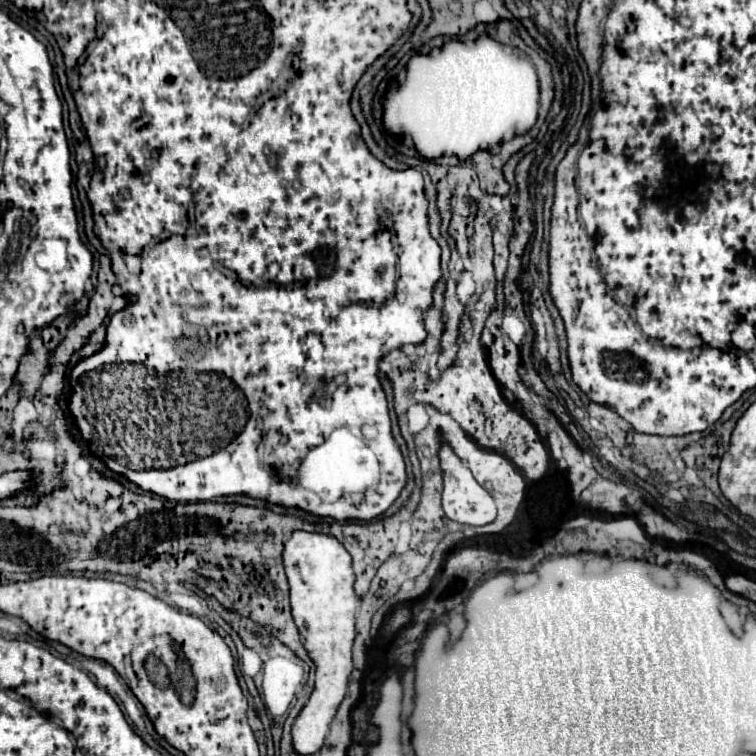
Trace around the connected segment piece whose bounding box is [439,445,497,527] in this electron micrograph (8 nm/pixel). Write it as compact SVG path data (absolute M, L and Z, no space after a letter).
M447 445L441 447L439 457L441 457L443 477L445 477L445 489L443 489L443 511L445 511L445 515L451 521L471 525L471 527L481 527L481 525L493 523L497 517L493 497L473 479L471 471L465 467L465 463L461 463L461 459Z

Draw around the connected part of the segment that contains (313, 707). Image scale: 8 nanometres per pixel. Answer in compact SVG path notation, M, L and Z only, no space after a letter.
M295 531L285 543L283 565L291 587L291 609L295 625L305 639L305 649L317 665L315 689L293 725L293 747L297 753L317 753L329 731L329 723L347 693L347 679L353 669L351 647L355 639L357 597L353 593L351 555L331 535Z

